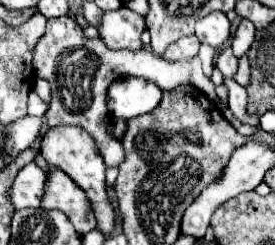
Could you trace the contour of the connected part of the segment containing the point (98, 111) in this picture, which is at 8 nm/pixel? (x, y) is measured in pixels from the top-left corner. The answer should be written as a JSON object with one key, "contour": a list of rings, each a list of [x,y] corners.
{"contour":[[[57,17],[47,21],[47,31],[45,37],[37,43],[35,49],[35,59],[33,67],[37,77],[43,77],[51,83],[51,105],[49,111],[45,113],[47,125],[57,127],[57,125],[79,125],[83,127],[89,135],[93,135],[107,167],[117,167],[123,161],[123,145],[117,137],[109,133],[111,125],[111,115],[107,109],[107,87],[119,77],[119,75],[146,77],[157,81],[157,85],[165,91],[171,91],[179,85],[187,85],[187,81],[199,91],[217,103],[215,95],[215,85],[211,79],[207,79],[201,71],[201,59],[181,59],[173,63],[159,63],[164,59],[156,56],[151,50],[140,49],[139,51],[111,51],[105,49],[105,43],[95,37],[87,39],[83,35],[83,29],[71,19],[71,17]]]}

